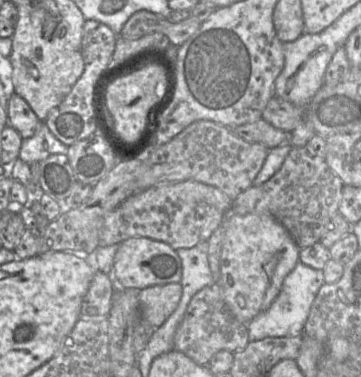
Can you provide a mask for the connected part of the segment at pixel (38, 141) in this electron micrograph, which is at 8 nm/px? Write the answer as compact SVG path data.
M40 121L36 133L30 138L22 139L18 158L28 164L39 163L52 154L67 155L68 148L52 134L45 121Z

